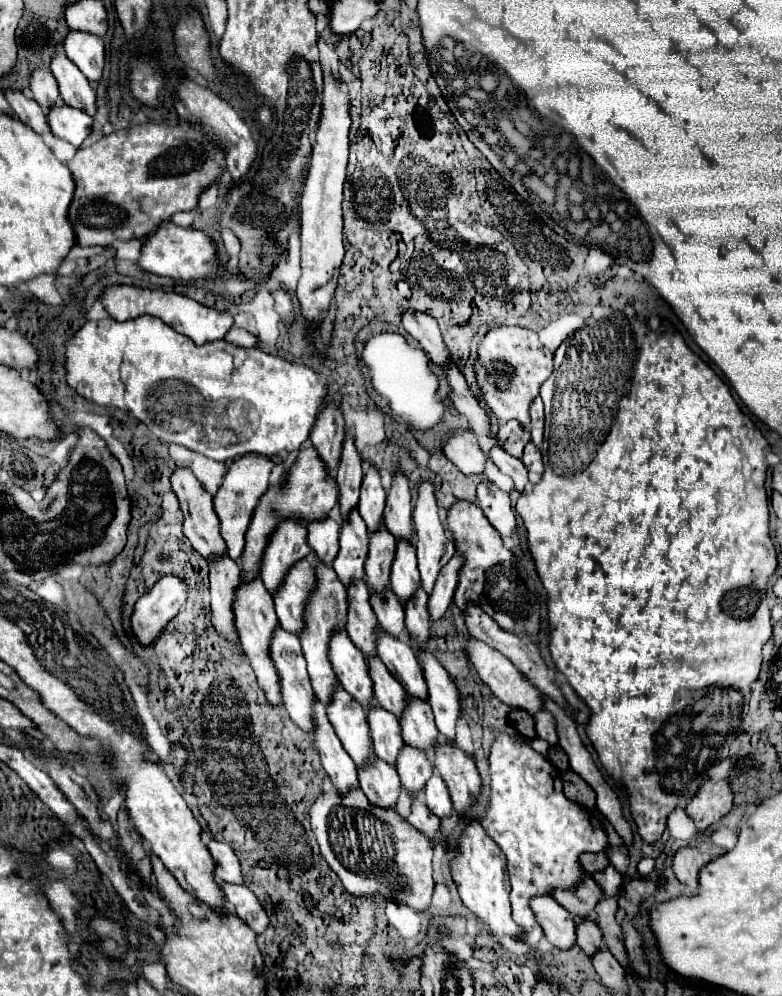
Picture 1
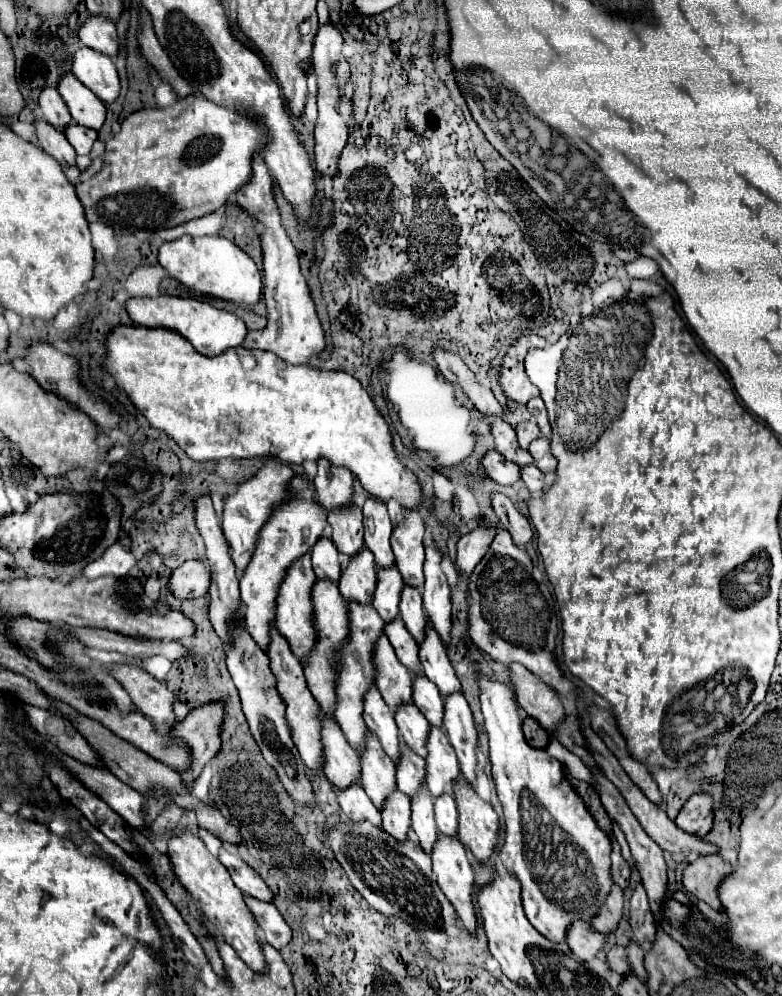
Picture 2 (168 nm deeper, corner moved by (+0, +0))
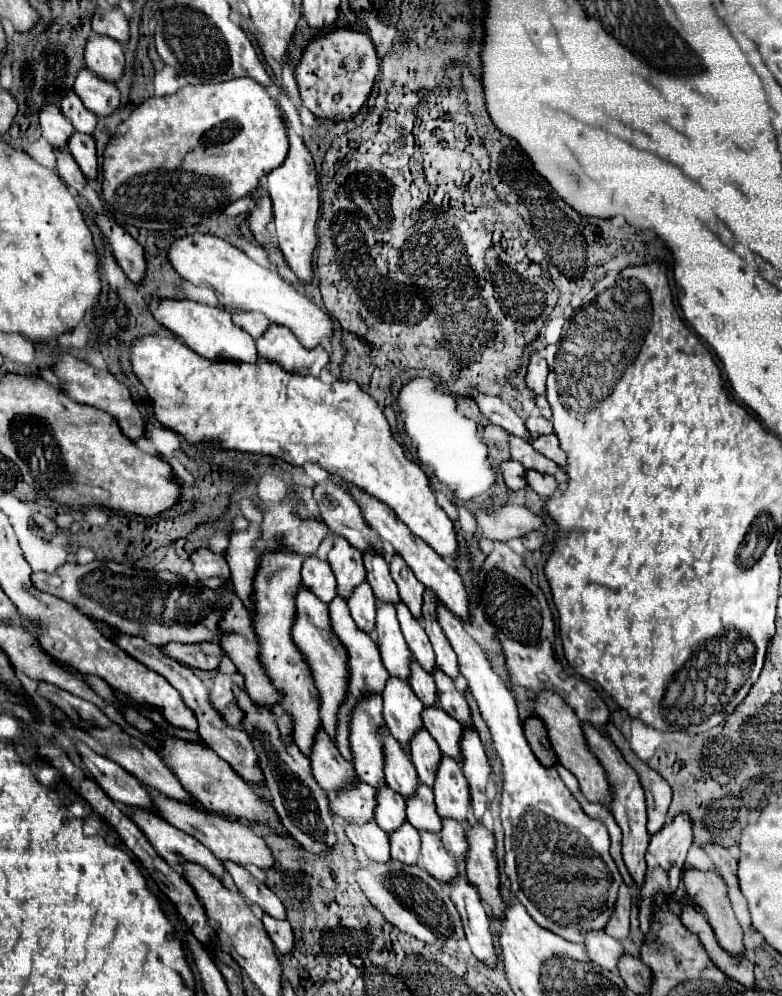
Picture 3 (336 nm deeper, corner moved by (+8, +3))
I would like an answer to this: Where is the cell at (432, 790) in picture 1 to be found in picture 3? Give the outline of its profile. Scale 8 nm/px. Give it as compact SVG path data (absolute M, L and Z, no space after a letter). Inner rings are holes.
M451 817L441 819L441 841L451 855L463 865L465 863L465 851L467 851L467 841L465 841L465 829L461 821L455 821Z

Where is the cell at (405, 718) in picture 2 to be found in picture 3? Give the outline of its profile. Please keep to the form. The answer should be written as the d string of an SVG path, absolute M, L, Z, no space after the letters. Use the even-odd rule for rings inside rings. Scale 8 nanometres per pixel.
M421 729L411 737L409 755L411 755L411 761L417 769L419 779L431 787L431 783L435 779L435 767L439 763L441 751L439 751L435 739L431 739L427 729Z

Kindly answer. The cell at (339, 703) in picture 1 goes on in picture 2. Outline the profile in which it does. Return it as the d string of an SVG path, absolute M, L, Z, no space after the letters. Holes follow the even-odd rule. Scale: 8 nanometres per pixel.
M369 732L367 750L361 754L361 768L361 780L367 796L377 810L383 810L385 800L397 788L395 764L391 762L391 758L387 758L387 754L383 754L383 748L379 746L379 740L373 732Z

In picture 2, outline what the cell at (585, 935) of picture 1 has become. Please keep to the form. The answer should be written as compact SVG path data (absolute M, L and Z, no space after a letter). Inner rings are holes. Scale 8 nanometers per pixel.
M615 944L613 948L609 948L609 950L605 952L605 956L607 956L607 960L611 962L613 970L617 970L621 976L631 974L631 966L629 966L627 952L625 952L625 948L623 948L623 946L617 946L617 944Z

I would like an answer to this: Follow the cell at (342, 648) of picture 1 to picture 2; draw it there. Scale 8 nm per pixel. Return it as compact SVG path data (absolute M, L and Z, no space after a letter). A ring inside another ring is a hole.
M371 688L365 694L365 722L369 726L369 730L379 738L385 754L389 758L393 758L393 762L399 762L399 754L401 754L401 736L399 736L399 728L393 720L393 712L389 710L389 706L383 702L381 694L377 688Z

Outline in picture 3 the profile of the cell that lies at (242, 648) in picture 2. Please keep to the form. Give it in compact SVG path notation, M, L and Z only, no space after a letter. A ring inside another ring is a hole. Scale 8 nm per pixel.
M235 687L233 693L235 693L239 709L243 711L241 729L247 731L247 735L251 737L251 743L253 743L257 759L259 759L259 767L265 775L265 785L267 785L269 797L273 799L273 807L279 813L283 827L305 849L315 851L315 853L325 851L329 845L335 843L333 815L331 815L325 791L319 789L319 785L315 783L315 779L311 775L309 759L299 751L299 747L295 747L293 741L289 741L289 743L281 741L275 709L271 709L267 705L257 705L255 701L251 701L247 691L243 691L241 687Z

